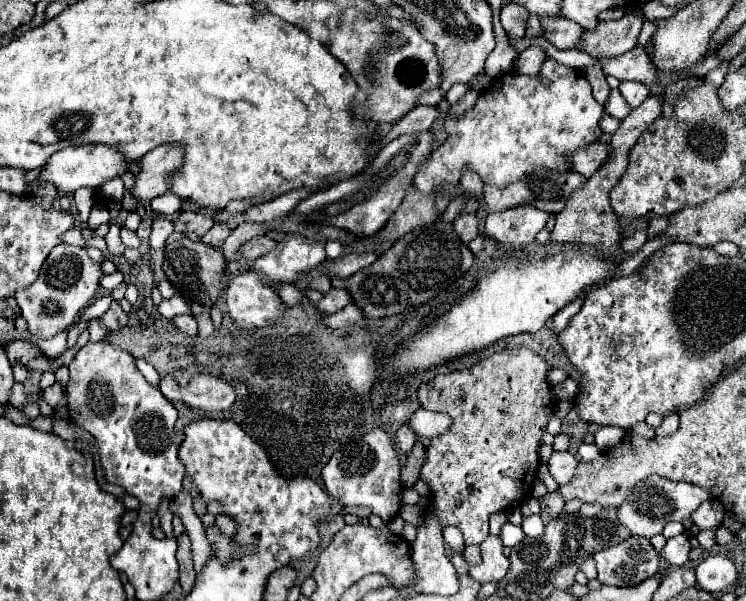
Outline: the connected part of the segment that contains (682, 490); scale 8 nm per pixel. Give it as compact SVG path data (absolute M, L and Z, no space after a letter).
M652 475L650 479L636 485L628 493L628 499L618 507L618 519L624 527L628 527L632 531L632 535L642 535L642 537L650 539L658 533L662 533L666 523L688 519L690 513L708 497L710 495L696 485L674 483L674 481L668 481L668 479L660 479L658 475Z

